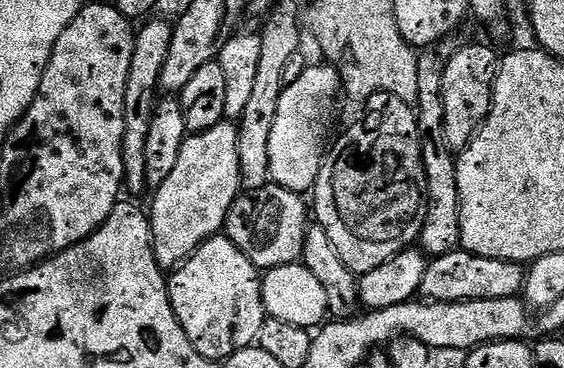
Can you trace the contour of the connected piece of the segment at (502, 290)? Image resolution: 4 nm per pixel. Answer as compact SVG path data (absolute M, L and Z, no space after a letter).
M460 248L448 254L442 254L440 258L431 258L428 261L425 268L425 276L421 279L419 294L429 302L468 302L469 300L505 300L506 298L518 298L523 292L524 277L525 266L522 262L482 258L476 254L470 254L468 250Z

